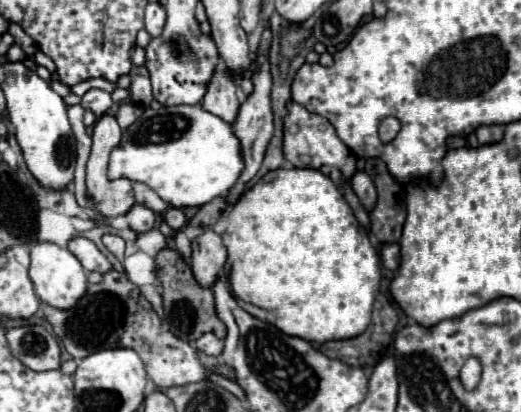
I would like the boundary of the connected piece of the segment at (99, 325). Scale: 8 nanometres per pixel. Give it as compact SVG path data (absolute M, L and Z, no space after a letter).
M109 270L103 276L103 282L91 284L85 298L81 298L79 306L75 306L73 310L53 310L49 304L43 304L43 312L53 326L55 336L75 360L81 360L105 348L133 348L143 360L149 380L159 388L203 382L209 380L211 372L235 382L235 370L231 366L219 362L215 370L209 370L199 362L195 348L191 348L187 342L179 340L171 332L163 332L161 320L155 314L153 306L141 296L139 288L131 284L129 278L121 272Z

